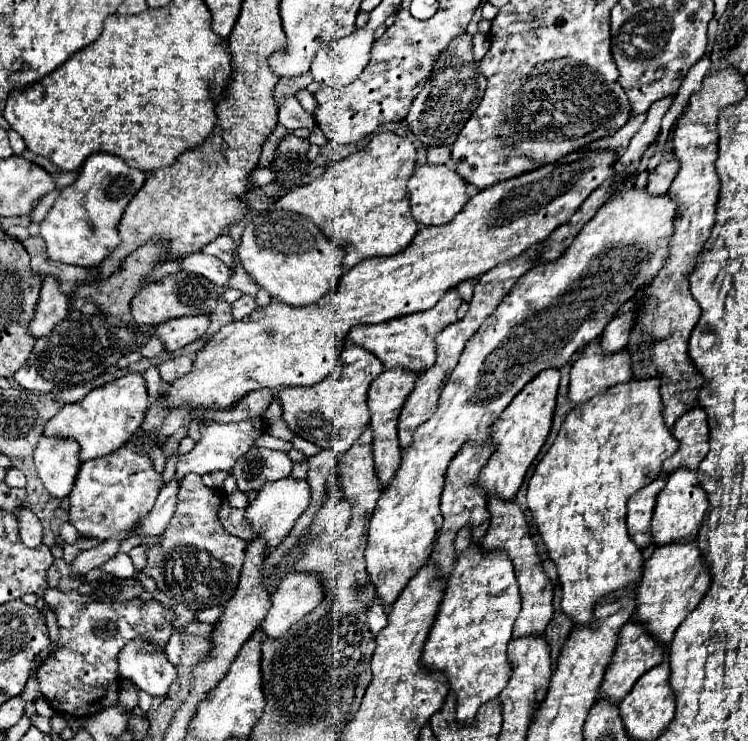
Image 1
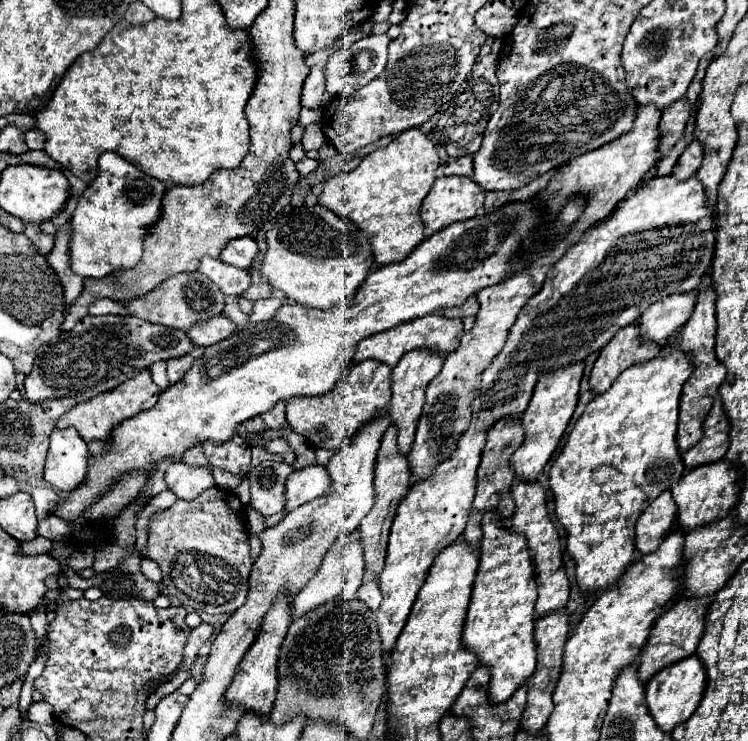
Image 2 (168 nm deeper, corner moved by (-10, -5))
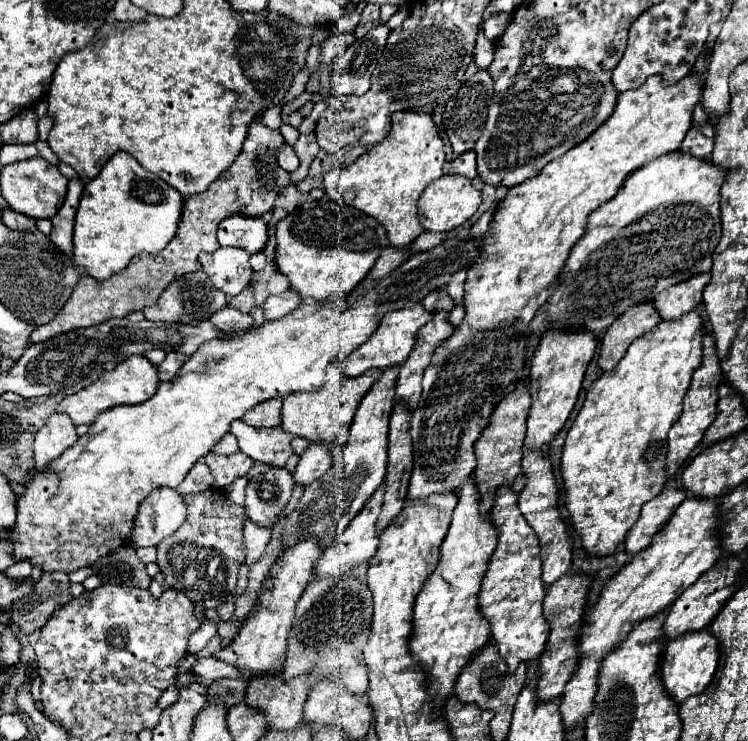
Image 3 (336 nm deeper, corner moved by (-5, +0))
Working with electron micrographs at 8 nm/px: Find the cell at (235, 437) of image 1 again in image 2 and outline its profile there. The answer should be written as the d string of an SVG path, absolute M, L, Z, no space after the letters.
M177 461L167 469L165 483L179 499L195 499L215 485L211 467L189 467L183 461Z

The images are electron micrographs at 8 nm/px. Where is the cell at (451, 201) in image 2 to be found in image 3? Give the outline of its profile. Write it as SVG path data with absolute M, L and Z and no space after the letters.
M442 176L438 180L434 180L432 184L428 184L428 188L422 192L418 208L420 208L420 222L424 226L424 230L430 232L450 232L458 226L462 226L466 220L470 220L474 216L474 212L478 210L482 198L480 192L472 186L470 180L462 178L462 176Z

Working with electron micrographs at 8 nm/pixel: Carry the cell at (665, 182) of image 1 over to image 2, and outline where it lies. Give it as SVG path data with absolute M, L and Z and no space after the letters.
M697 141L689 143L687 149L685 149L685 151L681 153L681 157L677 159L671 175L673 175L677 181L685 181L685 179L693 177L695 171L699 169L699 165L701 165L701 157L703 157L701 145L699 145Z

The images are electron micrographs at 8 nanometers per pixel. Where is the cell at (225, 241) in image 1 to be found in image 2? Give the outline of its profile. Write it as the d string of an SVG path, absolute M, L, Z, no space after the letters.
M243 237L243 239L235 239L231 241L231 245L227 245L227 249L221 253L221 261L239 269L249 269L253 257L257 255L257 245L251 237Z

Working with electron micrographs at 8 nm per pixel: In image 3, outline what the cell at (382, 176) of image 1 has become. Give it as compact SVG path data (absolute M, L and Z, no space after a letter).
M410 110L394 112L390 124L392 128L386 140L372 146L350 166L328 172L322 186L332 200L346 202L368 216L374 216L380 224L386 224L390 244L404 248L424 230L418 220L418 198L430 182L444 176L442 166L446 162L446 152L430 114Z

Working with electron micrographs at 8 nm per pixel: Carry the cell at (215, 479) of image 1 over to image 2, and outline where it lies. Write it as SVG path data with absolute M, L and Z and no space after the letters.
M235 435L225 443L203 443L203 453L209 459L211 467L219 467L227 473L245 477L251 463L251 447L245 443L243 437Z

